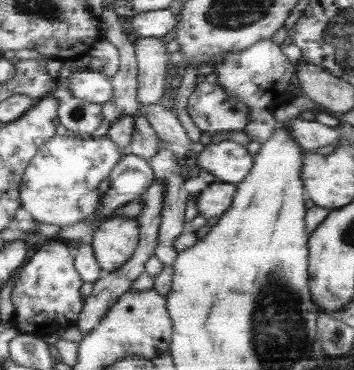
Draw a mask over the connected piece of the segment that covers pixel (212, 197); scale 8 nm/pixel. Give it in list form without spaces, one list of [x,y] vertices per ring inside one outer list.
[[[216,181],[207,184],[196,198],[197,214],[207,218],[218,218],[232,203],[236,192],[234,184]]]

